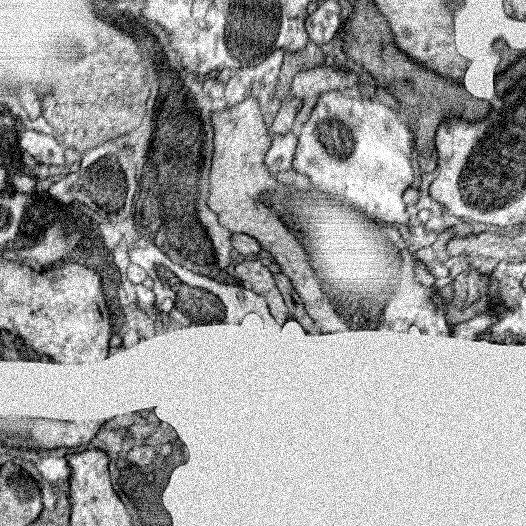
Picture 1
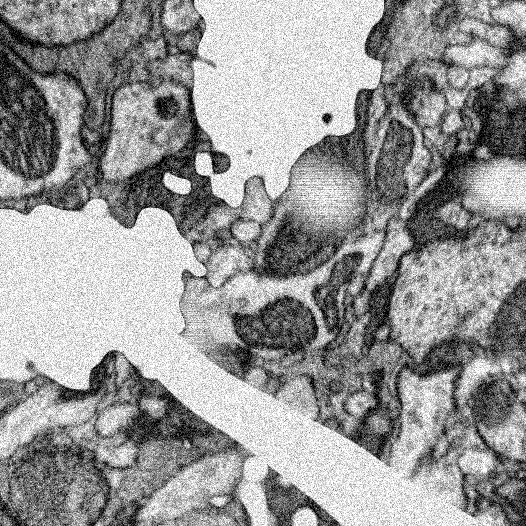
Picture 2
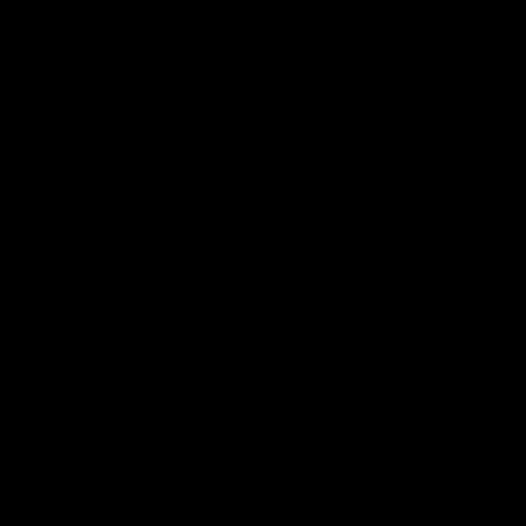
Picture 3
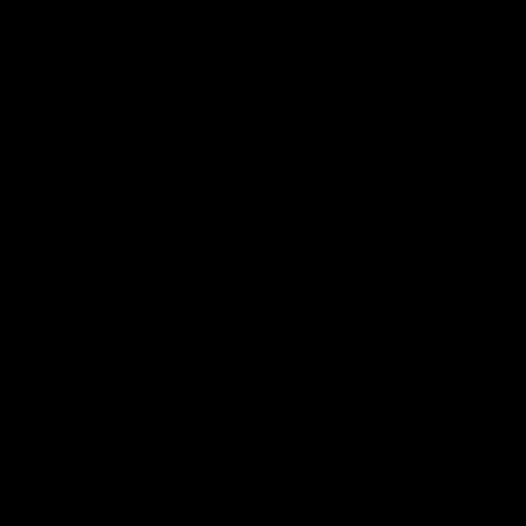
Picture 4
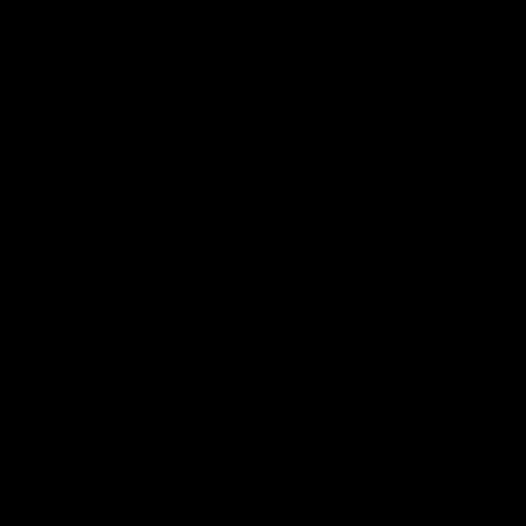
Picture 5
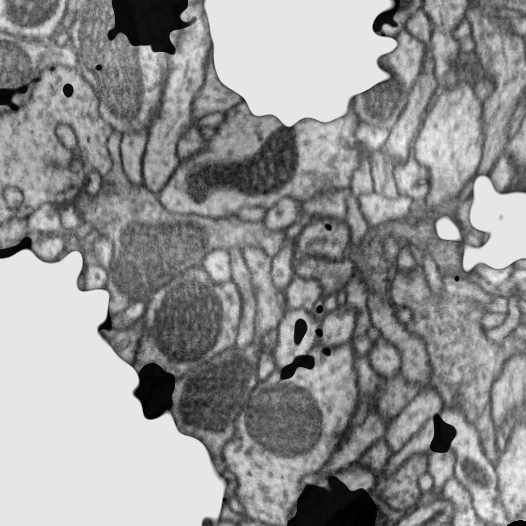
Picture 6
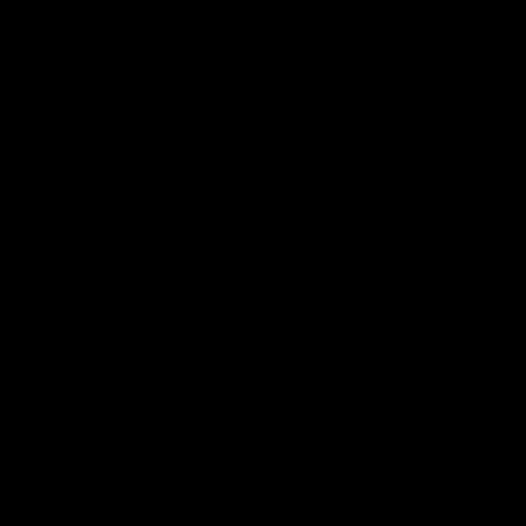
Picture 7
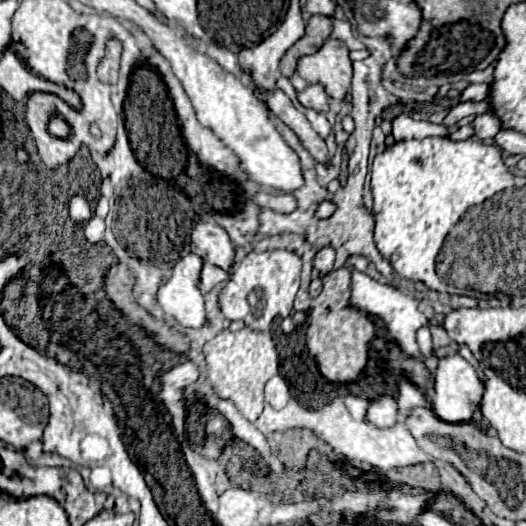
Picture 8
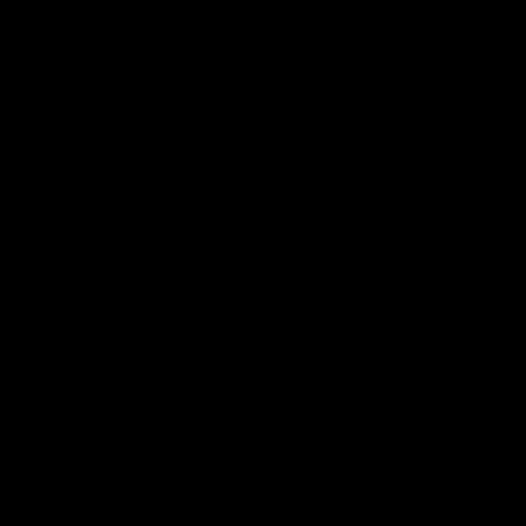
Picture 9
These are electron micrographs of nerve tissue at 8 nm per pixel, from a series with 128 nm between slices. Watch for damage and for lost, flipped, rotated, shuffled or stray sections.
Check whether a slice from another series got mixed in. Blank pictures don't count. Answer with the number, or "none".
6

